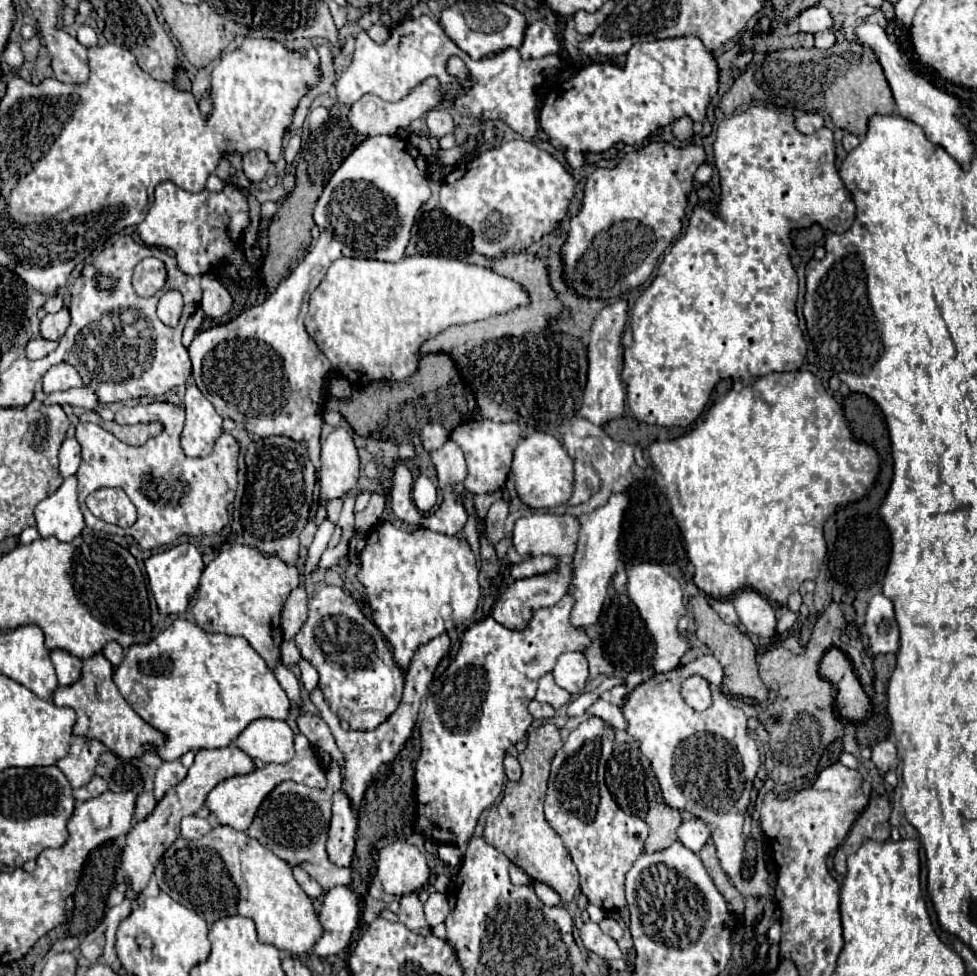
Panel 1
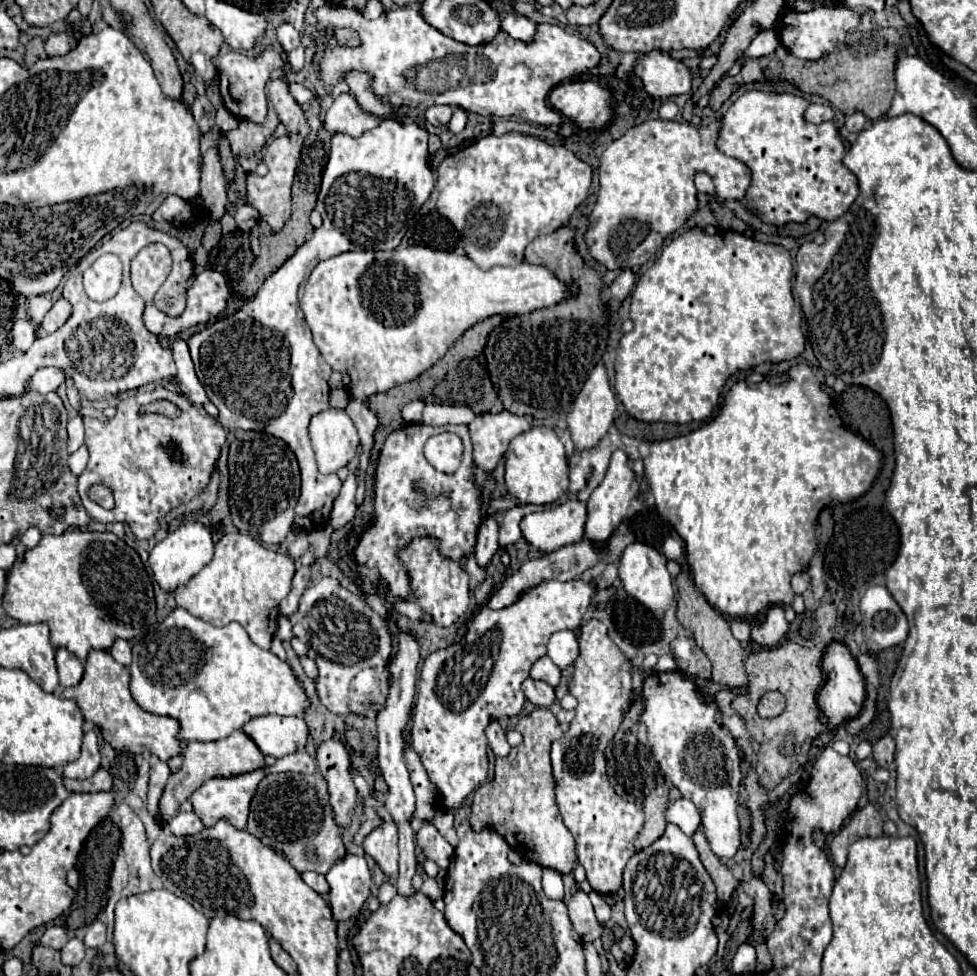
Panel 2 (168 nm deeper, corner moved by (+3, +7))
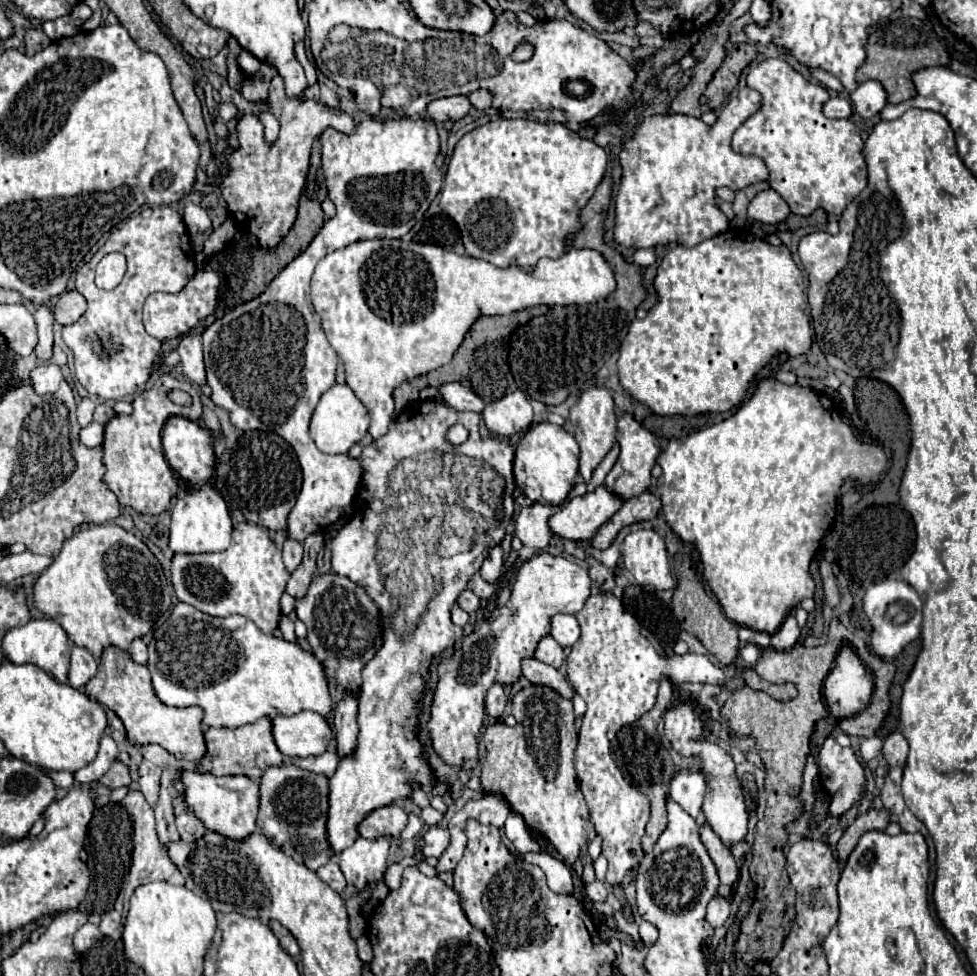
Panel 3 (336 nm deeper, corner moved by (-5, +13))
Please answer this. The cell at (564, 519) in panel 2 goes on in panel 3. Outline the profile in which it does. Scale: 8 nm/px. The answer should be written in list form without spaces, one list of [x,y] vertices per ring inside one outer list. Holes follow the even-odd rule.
[[[606,485],[596,487],[592,493],[574,497],[550,517],[550,527],[556,535],[572,541],[590,541],[598,529],[622,507],[624,499],[608,491]]]

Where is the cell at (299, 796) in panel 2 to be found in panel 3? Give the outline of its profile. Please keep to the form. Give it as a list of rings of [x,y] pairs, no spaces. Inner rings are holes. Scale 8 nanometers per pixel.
[[[296,765],[270,767],[260,779],[260,833],[310,871],[316,871],[332,859],[332,849],[326,841],[328,791],[328,779],[324,775],[304,771]]]

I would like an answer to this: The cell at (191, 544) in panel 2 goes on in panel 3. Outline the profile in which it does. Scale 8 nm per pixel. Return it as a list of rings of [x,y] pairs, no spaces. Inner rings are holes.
[[[170,417],[162,429],[162,447],[164,457],[170,463],[172,471],[190,483],[190,489],[184,497],[178,497],[172,509],[170,525],[170,549],[174,553],[216,553],[230,547],[232,537],[232,519],[228,505],[216,487],[216,441],[222,435],[216,435],[212,429],[202,427],[198,421],[186,417]]]

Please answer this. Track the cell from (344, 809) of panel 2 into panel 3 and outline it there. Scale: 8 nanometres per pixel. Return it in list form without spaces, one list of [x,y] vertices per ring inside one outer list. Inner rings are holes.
[[[342,693],[334,709],[334,727],[336,727],[336,741],[338,741],[338,757],[346,757],[354,753],[356,737],[358,737],[358,695],[356,693]]]

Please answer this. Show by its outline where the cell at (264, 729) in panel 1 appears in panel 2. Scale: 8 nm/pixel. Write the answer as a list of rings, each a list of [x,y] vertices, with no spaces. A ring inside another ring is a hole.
[[[262,715],[248,721],[242,731],[258,745],[264,755],[284,757],[306,745],[308,727],[300,717]]]

